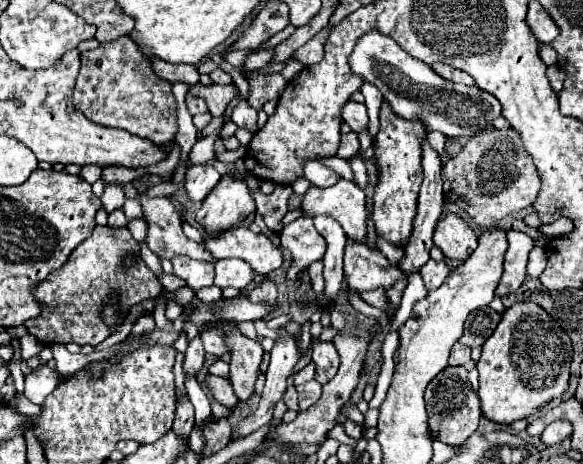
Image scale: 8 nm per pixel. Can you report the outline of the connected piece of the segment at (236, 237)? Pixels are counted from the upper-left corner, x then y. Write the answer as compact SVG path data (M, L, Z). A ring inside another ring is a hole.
M246 226L232 228L218 236L218 240L206 242L206 250L216 258L240 258L252 266L258 274L268 274L278 270L284 262L282 252L264 234L254 234Z

